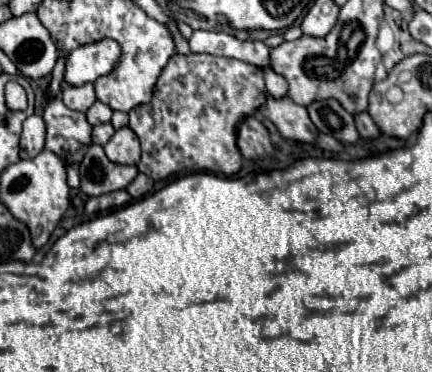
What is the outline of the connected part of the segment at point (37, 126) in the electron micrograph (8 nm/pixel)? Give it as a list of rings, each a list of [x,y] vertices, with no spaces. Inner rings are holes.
[[[33,114],[23,122],[19,156],[35,158],[43,150],[43,142],[45,142],[45,122],[39,114]]]

